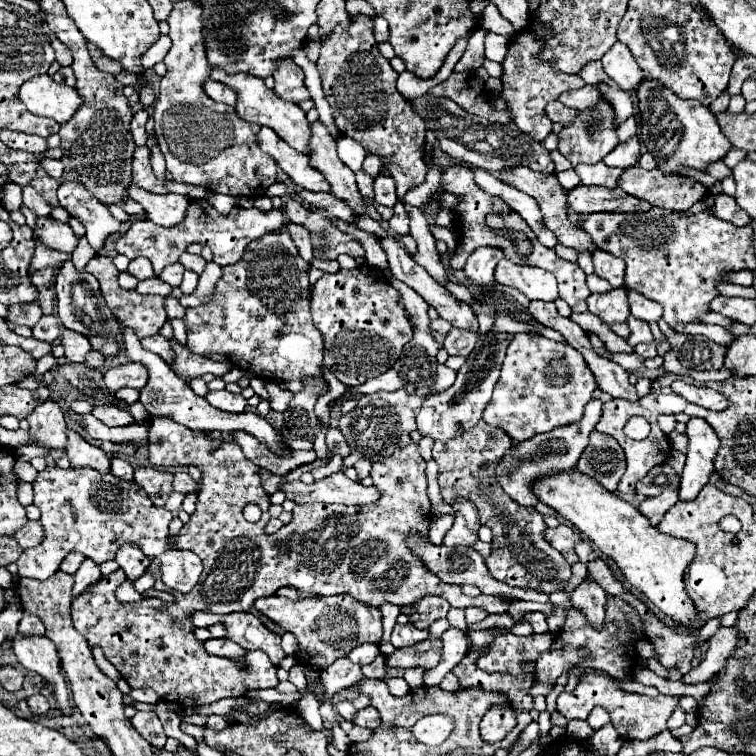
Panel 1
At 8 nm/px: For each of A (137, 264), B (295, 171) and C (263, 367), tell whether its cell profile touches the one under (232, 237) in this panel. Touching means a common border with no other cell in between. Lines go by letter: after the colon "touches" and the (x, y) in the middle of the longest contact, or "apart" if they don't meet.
A: touches (149, 262)
B: apart
C: touches (249, 243)

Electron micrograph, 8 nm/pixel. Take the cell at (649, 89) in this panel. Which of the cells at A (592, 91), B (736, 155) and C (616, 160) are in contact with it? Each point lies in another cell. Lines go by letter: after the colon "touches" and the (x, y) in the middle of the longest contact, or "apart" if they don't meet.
A: apart
B: touches (725, 153)
C: touches (640, 141)

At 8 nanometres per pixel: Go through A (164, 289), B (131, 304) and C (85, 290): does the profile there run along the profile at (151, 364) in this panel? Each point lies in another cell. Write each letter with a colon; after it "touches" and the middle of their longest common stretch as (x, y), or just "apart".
A: apart
B: touches (130, 329)
C: touches (121, 335)

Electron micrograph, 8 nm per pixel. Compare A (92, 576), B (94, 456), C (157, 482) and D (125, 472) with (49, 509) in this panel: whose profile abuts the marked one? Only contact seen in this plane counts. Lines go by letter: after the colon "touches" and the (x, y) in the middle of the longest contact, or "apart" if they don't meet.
A: touches (93, 560)
B: touches (90, 467)
C: touches (147, 494)
D: touches (119, 477)

